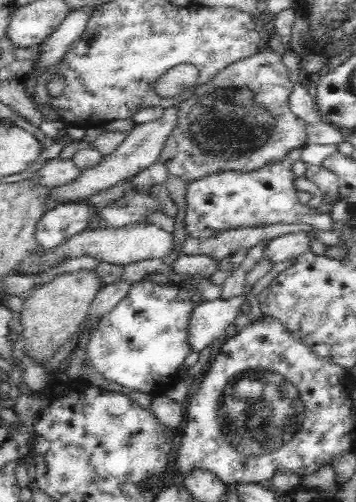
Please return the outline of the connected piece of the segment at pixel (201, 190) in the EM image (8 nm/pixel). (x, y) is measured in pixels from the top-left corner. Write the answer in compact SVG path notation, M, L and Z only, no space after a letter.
M301 148L292 149L281 159L281 161L271 161L261 169L253 169L249 173L242 171L221 171L215 175L199 177L195 181L186 185L185 201L185 228L186 239L211 239L234 230L246 228L257 228L258 224L268 227L270 225L292 225L307 224L312 228L318 228L323 231L333 231L333 219L331 216L322 216L321 210L317 211L309 208L307 204L301 204L297 193L299 190L295 187L297 176L293 173L293 164L300 159Z

